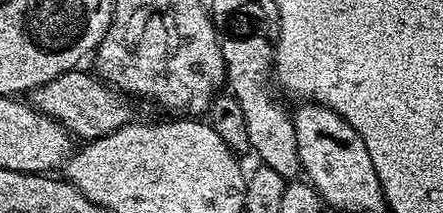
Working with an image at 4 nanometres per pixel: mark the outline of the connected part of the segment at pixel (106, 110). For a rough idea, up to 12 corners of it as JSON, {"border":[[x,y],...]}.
{"border":[[83,69],[31,91],[39,114],[91,140],[133,121],[133,103]]}

